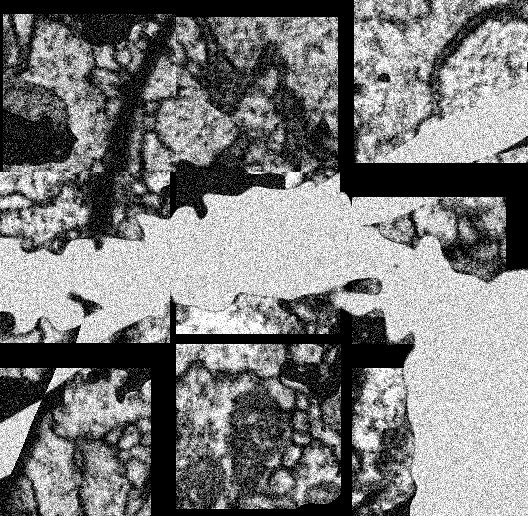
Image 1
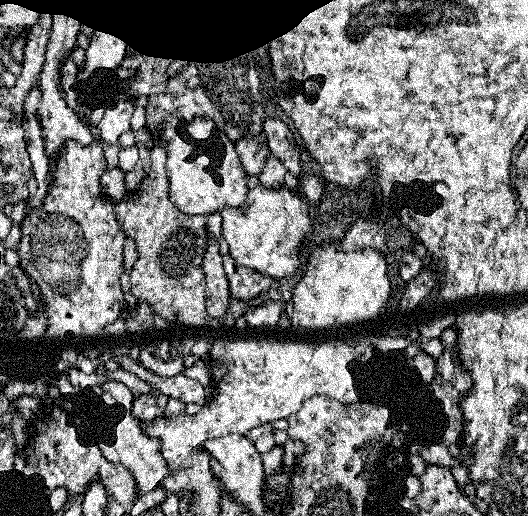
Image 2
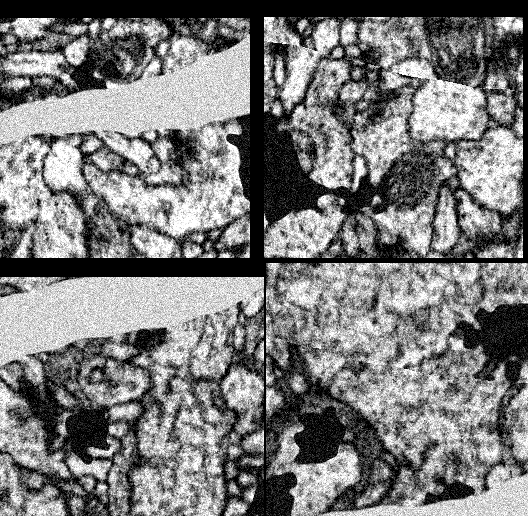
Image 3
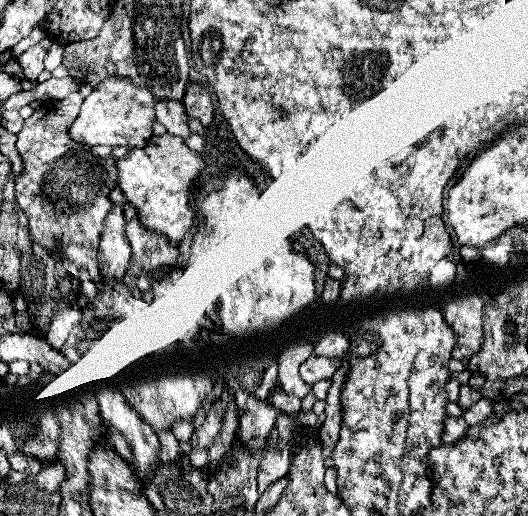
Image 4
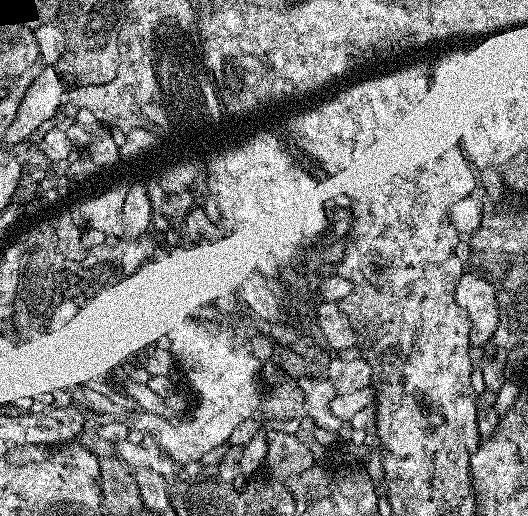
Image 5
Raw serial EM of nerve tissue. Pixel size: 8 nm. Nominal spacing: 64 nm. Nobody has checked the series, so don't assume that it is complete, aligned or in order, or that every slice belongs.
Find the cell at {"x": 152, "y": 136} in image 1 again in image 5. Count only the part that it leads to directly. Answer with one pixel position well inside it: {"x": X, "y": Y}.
{"x": 175, "y": 210}

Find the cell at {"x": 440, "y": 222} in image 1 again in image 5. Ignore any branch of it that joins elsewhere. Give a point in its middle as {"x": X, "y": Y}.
{"x": 464, "y": 215}

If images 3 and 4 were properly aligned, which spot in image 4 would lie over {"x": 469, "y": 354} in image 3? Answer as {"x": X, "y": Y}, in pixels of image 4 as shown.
{"x": 451, "y": 151}

